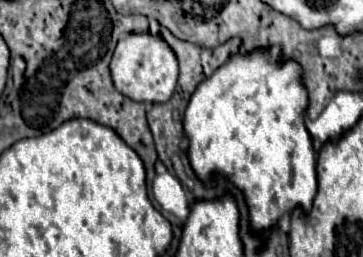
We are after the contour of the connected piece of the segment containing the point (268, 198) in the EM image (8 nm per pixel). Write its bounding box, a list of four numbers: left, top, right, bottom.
[185,54,317,230]

